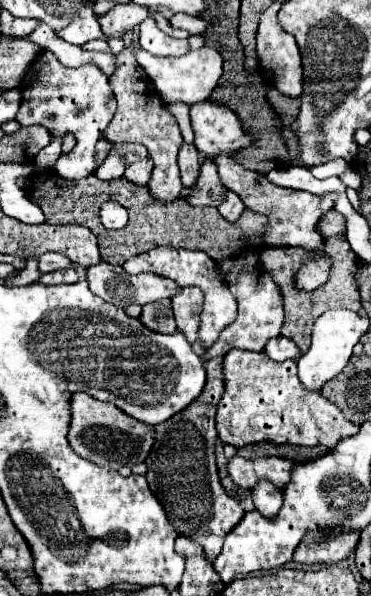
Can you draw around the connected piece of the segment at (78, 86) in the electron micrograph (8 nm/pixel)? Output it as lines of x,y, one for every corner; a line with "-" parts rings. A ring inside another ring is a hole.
42,51
36,61
32,63
32,67
26,71
24,79
22,79
22,85
20,85
20,93
22,93
22,105
18,109
18,115
16,115
16,121
22,125
22,127
30,127
30,125
42,125
46,127
54,137
64,137
66,133
72,133
76,137
76,147
68,153
68,155
62,155
56,165
54,165
54,171
64,177
64,179
84,179
88,175
94,173
96,169
96,159
94,159
94,145
96,141
102,137
102,133
106,131
110,119
114,117
116,113
116,101
112,99
114,93
110,89
110,83
108,83
108,77
94,65
82,65
78,69
66,69
56,57
54,53
50,51

